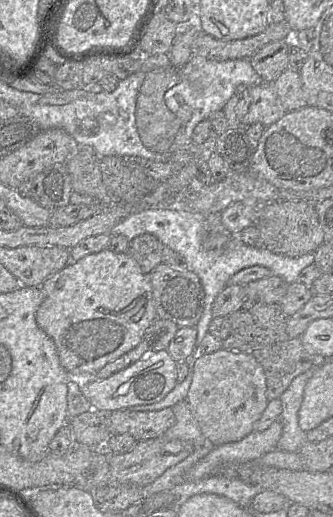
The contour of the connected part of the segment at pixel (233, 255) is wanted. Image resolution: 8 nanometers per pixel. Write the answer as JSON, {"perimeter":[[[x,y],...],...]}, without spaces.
{"perimeter":[[[144,209],[133,212],[117,223],[110,235],[124,235],[129,240],[142,234],[154,235],[164,246],[169,247],[183,257],[187,269],[194,272],[204,288],[204,310],[196,324],[196,347],[208,333],[208,327],[213,319],[212,306],[217,295],[228,284],[230,278],[240,270],[261,265],[268,268],[273,275],[281,277],[288,284],[298,280],[300,272],[308,265],[314,263],[314,253],[307,253],[297,257],[290,257],[269,251],[264,247],[244,244],[238,236],[234,236],[224,249],[206,249],[203,245],[205,238],[206,215],[190,210],[176,209]]]}

